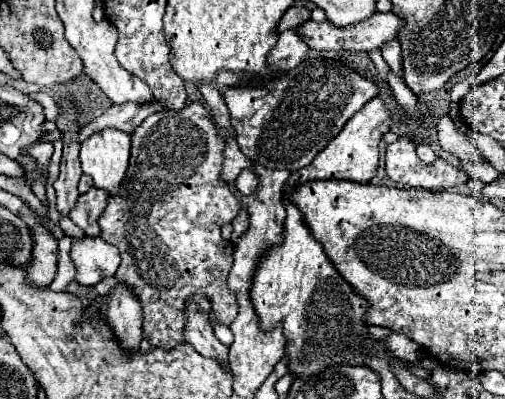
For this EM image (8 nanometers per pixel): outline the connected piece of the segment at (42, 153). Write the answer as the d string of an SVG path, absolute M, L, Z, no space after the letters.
M45 142L45 144L31 144L31 146L23 148L23 154L33 156L33 158L39 162L39 166L41 166L43 170L47 170L49 158L51 158L51 154L53 154L53 144L49 144L49 142Z

